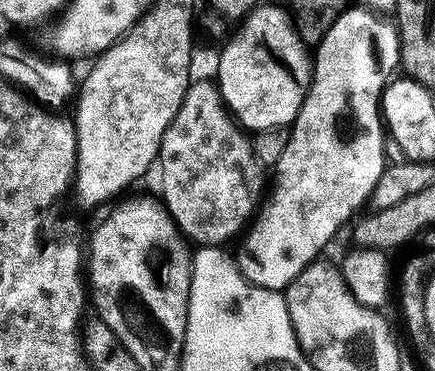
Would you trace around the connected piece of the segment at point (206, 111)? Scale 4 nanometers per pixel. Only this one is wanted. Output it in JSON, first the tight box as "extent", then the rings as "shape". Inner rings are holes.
{"extent":[158,81,264,246],"shape":[[[212,81],[196,82],[189,82],[186,97],[182,97],[182,105],[162,137],[158,156],[161,198],[165,210],[191,242],[219,246],[238,235],[255,214],[264,173],[252,152],[251,138],[225,107],[219,86]]]}

